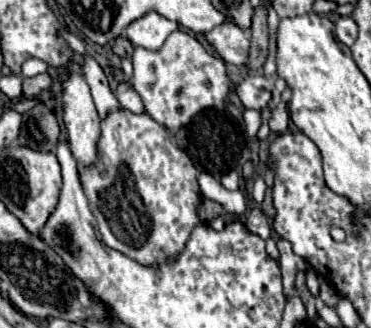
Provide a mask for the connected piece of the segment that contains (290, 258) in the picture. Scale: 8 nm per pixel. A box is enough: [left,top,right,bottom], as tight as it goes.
[277,239,309,297]

